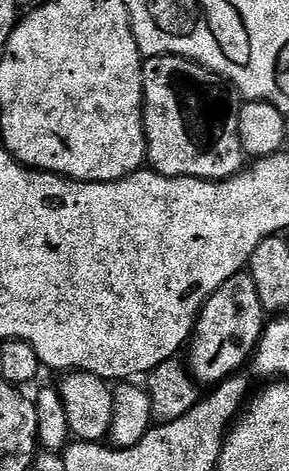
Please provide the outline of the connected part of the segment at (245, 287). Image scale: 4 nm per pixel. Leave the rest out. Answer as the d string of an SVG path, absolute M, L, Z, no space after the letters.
M249 274L228 278L212 298L202 307L202 313L190 337L188 367L190 375L199 385L217 386L230 376L241 373L251 363L258 339L262 337L264 311L260 296L256 294L256 282Z

